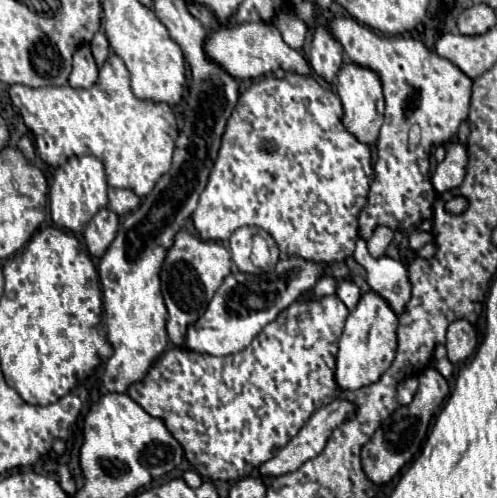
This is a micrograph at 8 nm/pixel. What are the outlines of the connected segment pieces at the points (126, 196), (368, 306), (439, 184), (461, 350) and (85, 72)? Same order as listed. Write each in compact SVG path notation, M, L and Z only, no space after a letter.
M109 188L107 190L107 198L109 198L109 208L117 214L117 216L125 216L129 212L133 212L139 206L139 198L129 192L129 190L115 190Z
M367 292L361 296L353 312L349 312L343 334L339 338L337 352L337 374L335 380L341 390L357 390L369 386L381 378L381 374L391 366L397 350L397 314L377 292Z
M449 142L445 150L445 160L437 164L437 170L433 174L433 184L439 194L447 192L449 188L457 188L457 184L461 184L461 180L465 178L467 168L467 152L463 144Z
M455 320L447 328L447 356L453 364L461 364L475 352L477 334L467 320Z
M81 46L73 56L73 70L69 84L73 88L91 88L97 80L97 64L89 46Z

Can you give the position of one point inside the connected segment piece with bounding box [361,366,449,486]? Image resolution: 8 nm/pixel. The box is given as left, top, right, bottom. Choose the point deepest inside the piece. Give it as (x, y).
(398, 441)

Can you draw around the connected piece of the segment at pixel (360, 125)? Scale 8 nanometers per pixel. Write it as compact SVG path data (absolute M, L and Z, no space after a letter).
M345 62L341 66L341 70L337 72L337 92L339 98L343 102L343 122L347 126L347 130L357 136L357 140L365 142L365 144L373 144L379 136L381 124L383 124L383 90L381 90L381 82L375 70L353 64L353 62Z

